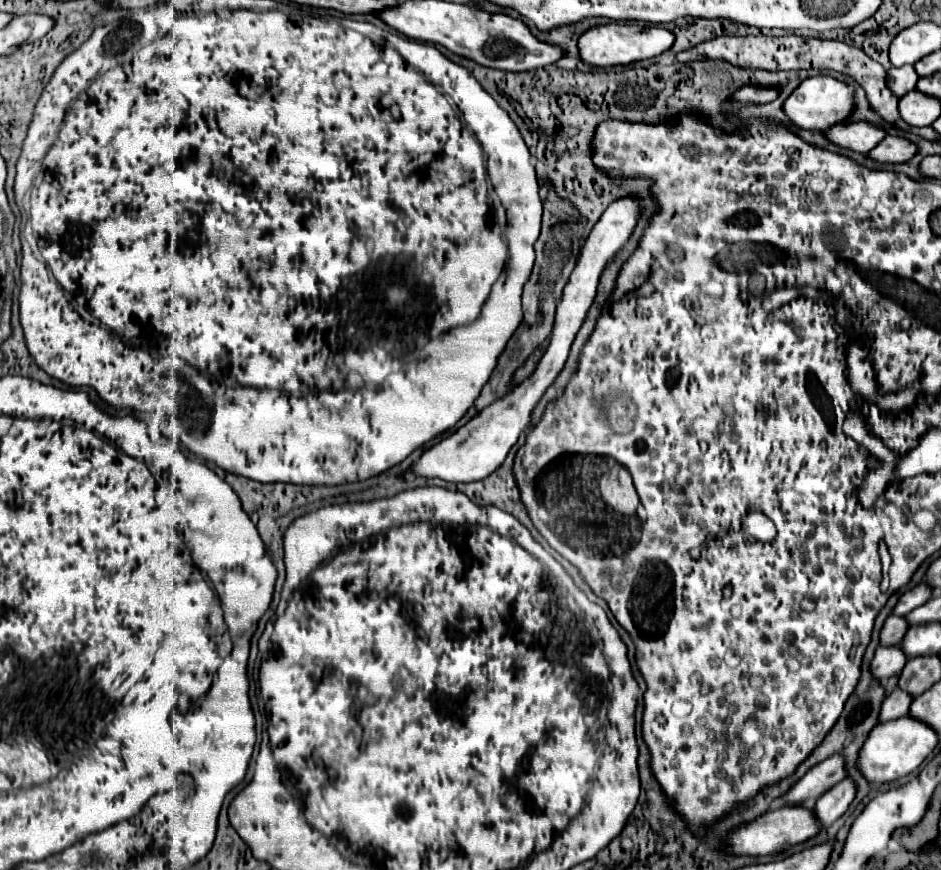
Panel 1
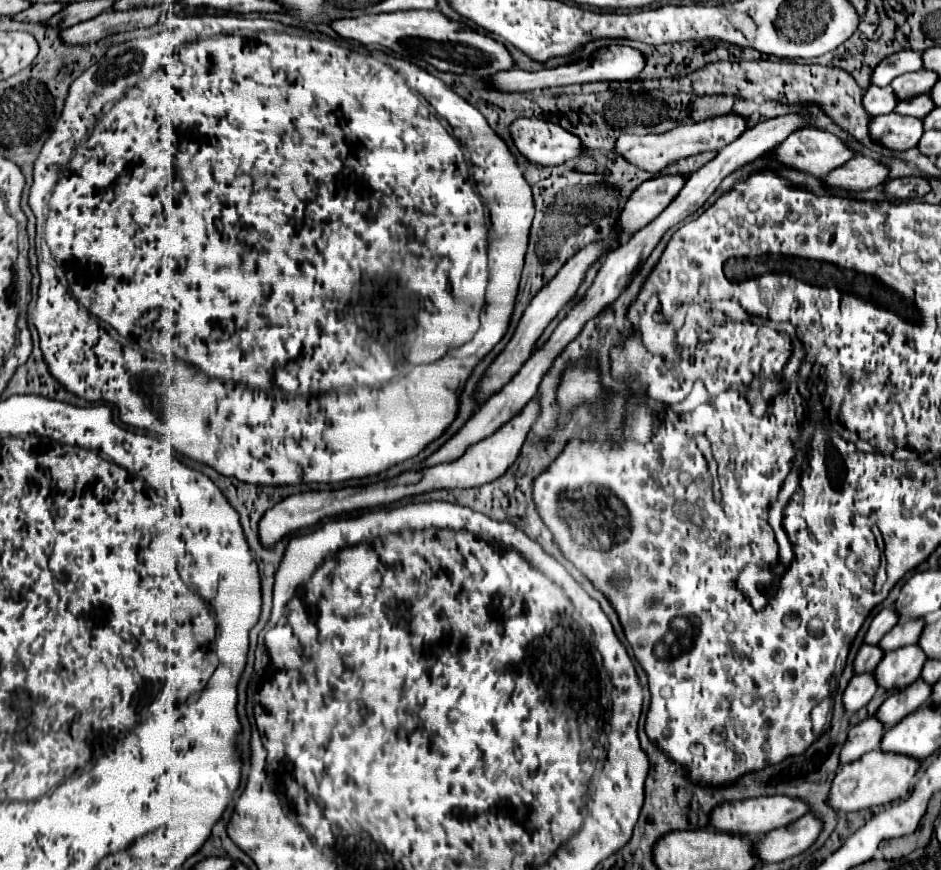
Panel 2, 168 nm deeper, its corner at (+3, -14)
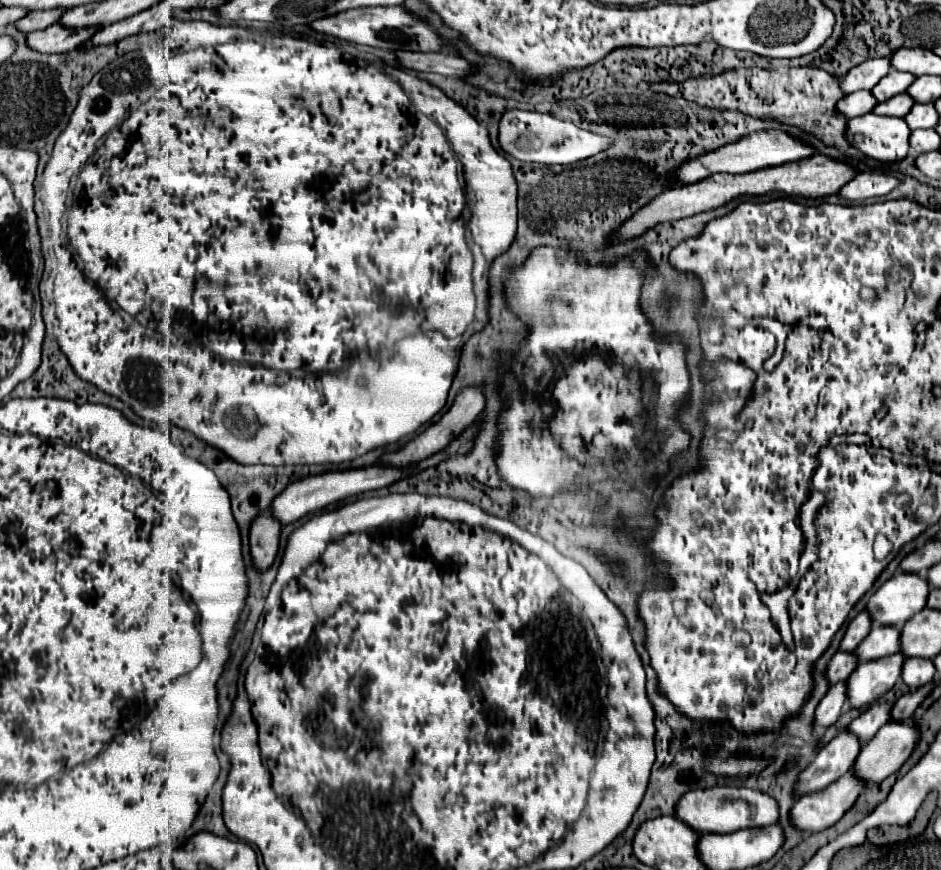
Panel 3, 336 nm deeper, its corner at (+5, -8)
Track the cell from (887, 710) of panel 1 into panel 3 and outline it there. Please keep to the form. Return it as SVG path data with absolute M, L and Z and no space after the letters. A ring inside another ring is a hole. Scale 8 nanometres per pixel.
M844 730L836 738L832 738L816 756L816 760L800 774L796 794L804 796L808 792L816 792L838 780L840 776L848 774L854 764L856 756L860 754L864 742L852 734L850 730Z

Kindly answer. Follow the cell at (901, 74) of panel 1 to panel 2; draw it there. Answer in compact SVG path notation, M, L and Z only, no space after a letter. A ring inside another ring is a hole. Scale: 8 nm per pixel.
M870 86L870 88L864 92L864 96L862 96L862 108L864 108L866 114L870 114L870 116L890 114L896 104L898 104L898 100L894 98L894 92L890 90L890 86L886 86L886 88Z

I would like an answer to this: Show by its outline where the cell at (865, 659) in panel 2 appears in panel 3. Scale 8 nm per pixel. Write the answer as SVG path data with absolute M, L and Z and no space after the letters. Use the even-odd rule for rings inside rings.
M838 652L838 654L834 654L834 658L828 662L830 684L846 680L850 676L850 672L854 672L856 666L858 666L858 660L856 660L856 656L852 652Z

